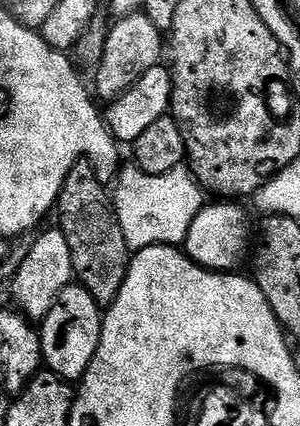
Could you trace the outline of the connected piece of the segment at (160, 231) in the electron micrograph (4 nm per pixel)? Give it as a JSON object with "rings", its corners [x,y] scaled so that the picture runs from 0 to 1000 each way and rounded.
{"rings":[[[427,385],[387,427],[387,446],[380,437],[380,481],[393,526],[407,526],[407,554],[420,554],[430,589],[450,592],[490,577],[600,577],[613,573],[623,549],[633,545],[633,531],[673,486],[667,455],[673,458],[673,439],[623,387],[580,394],[580,404],[553,404],[540,413],[500,413],[460,397],[450,385]]]}

